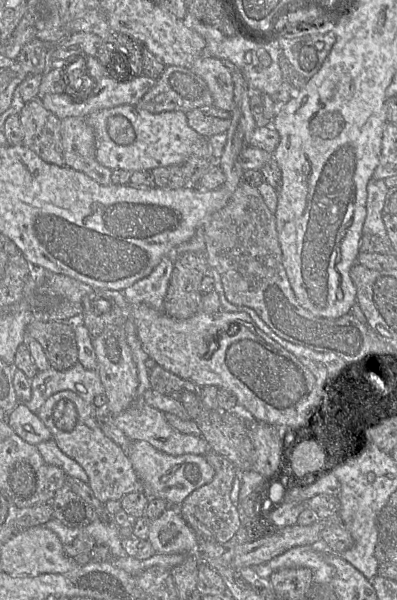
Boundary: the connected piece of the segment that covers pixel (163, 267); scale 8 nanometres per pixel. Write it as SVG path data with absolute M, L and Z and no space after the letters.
M173 253L165 256L147 277L124 290L124 296L131 305L145 304L162 311L165 296L174 269Z

